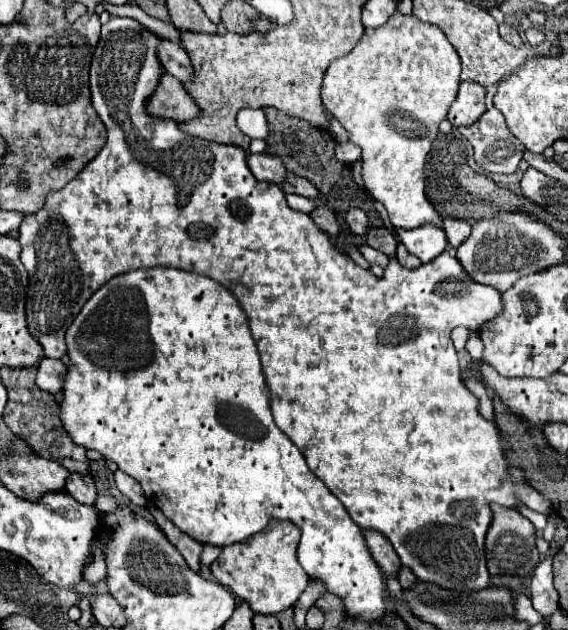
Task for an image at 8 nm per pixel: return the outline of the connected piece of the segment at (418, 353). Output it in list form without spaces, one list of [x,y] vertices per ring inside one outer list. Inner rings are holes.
[[[118,16],[102,26],[102,38],[96,46],[92,68],[90,68],[90,88],[92,88],[92,104],[108,130],[108,142],[98,152],[98,156],[90,160],[84,166],[84,170],[80,170],[80,174],[72,182],[68,182],[62,190],[52,192],[46,198],[46,204],[40,212],[26,214],[20,226],[20,238],[18,238],[22,246],[20,260],[30,274],[28,296],[26,296],[26,320],[28,320],[30,334],[42,344],[46,358],[64,358],[68,352],[64,334],[68,326],[74,322],[76,314],[86,304],[86,300],[110,278],[132,272],[132,270],[166,266],[166,268],[196,272],[220,282],[236,296],[236,300],[240,302],[242,310],[248,316],[252,338],[258,342],[262,374],[270,390],[270,408],[272,408],[276,426],[298,446],[298,450],[306,458],[308,468],[318,478],[322,478],[328,490],[344,504],[344,508],[354,518],[354,522],[364,530],[382,532],[392,542],[396,554],[402,560],[402,566],[410,568],[416,574],[416,578],[422,582],[432,582],[432,584],[444,586],[446,590],[456,590],[464,594],[480,592],[484,588],[494,588],[494,582],[488,574],[486,558],[484,558],[484,536],[492,520],[492,512],[488,504],[500,502],[504,506],[516,506],[516,500],[522,500],[528,508],[540,514],[548,514],[552,510],[552,504],[540,492],[536,492],[530,484],[512,484],[508,480],[508,474],[506,474],[508,462],[502,452],[504,442],[500,440],[500,432],[496,424],[486,422],[480,416],[478,400],[464,386],[460,378],[458,354],[454,346],[450,344],[452,328],[466,326],[470,330],[477,331],[484,322],[498,318],[504,312],[502,292],[498,292],[494,286],[482,286],[480,282],[472,282],[468,278],[468,272],[460,268],[458,258],[448,250],[442,252],[436,260],[422,264],[416,270],[408,270],[400,266],[396,260],[390,260],[382,278],[376,278],[368,270],[362,270],[358,264],[354,264],[350,258],[340,254],[330,244],[328,236],[316,228],[316,224],[310,220],[308,214],[296,212],[286,204],[284,192],[278,184],[258,182],[254,178],[254,174],[250,172],[246,164],[244,150],[240,150],[238,146],[228,146],[228,144],[218,144],[218,142],[208,142],[204,138],[188,136],[180,130],[180,122],[170,118],[156,118],[148,112],[146,108],[148,98],[156,92],[156,86],[160,84],[164,76],[164,66],[160,66],[160,58],[156,58],[156,42],[160,42],[160,38],[148,28],[144,28],[138,20],[132,20],[132,18]]]

